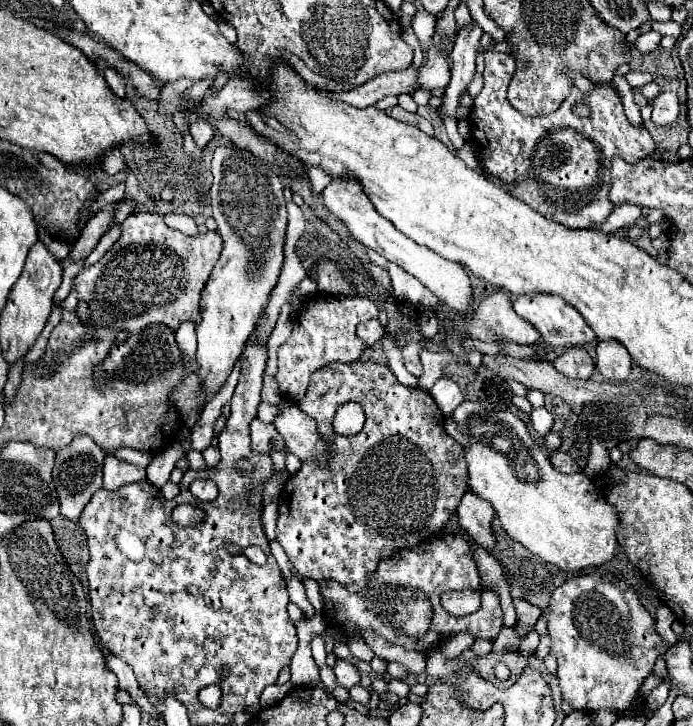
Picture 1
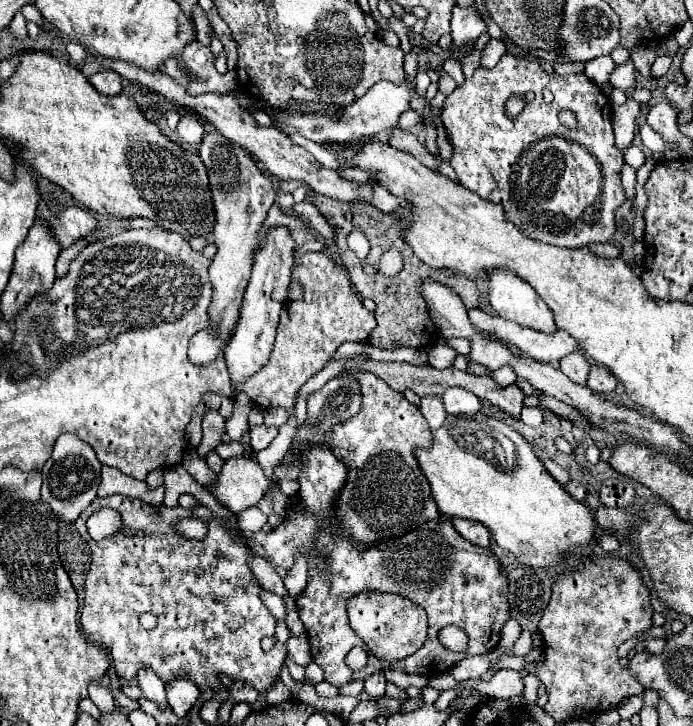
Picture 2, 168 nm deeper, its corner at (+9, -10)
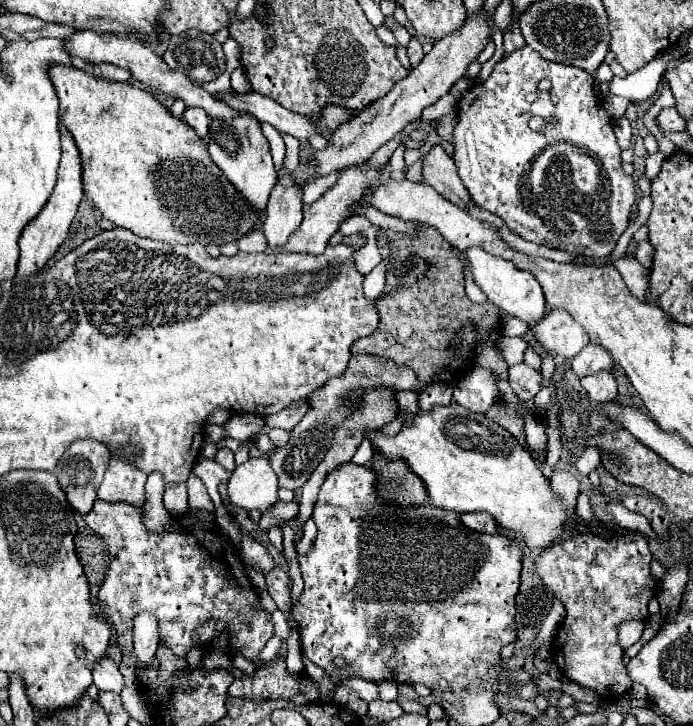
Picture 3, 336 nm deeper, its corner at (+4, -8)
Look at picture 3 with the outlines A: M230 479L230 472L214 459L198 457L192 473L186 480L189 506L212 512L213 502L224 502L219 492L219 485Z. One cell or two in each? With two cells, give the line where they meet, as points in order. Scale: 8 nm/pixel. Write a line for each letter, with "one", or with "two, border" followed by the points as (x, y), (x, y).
A: two, border (191, 473), (202, 482), (212, 502)

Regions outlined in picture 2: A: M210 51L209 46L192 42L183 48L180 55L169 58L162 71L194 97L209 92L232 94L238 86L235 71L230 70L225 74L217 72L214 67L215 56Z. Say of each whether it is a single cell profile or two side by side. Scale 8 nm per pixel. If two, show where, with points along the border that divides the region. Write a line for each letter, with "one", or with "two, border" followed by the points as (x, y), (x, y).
A: one

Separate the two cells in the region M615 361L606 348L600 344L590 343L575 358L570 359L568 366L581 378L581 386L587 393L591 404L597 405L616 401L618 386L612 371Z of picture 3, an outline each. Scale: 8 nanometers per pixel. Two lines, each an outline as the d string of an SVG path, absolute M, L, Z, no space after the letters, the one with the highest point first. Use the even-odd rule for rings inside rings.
M590 343L575 358L570 359L568 366L579 377L596 374L602 370L613 371L615 368L615 361L606 348L600 344Z
M602 370L601 372L596 372L596 374L584 376L580 380L581 386L587 393L586 398L591 400L591 404L595 405L595 402L598 402L597 405L600 405L616 401L618 386L612 371Z

